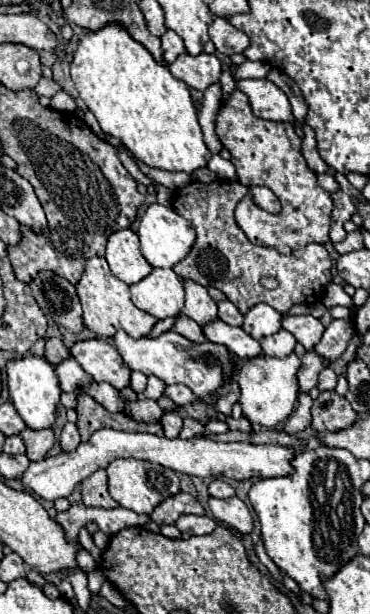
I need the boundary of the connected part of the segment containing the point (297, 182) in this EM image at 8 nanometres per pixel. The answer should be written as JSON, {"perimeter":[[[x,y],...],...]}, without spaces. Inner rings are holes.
{"perimeter":[[[236,89],[234,93],[228,95],[228,99],[222,101],[222,107],[216,115],[216,135],[222,141],[222,145],[230,151],[230,163],[236,167],[236,175],[242,185],[264,185],[268,187],[282,203],[282,213],[280,215],[270,215],[256,207],[252,201],[240,201],[240,207],[236,207],[236,223],[244,231],[244,235],[250,239],[254,245],[266,245],[266,247],[276,247],[280,253],[290,253],[292,249],[300,249],[308,243],[328,243],[328,231],[330,231],[330,215],[334,209],[332,197],[328,191],[324,191],[318,185],[316,173],[306,165],[306,159],[302,157],[302,139],[296,135],[292,123],[274,123],[274,121],[262,121],[254,117],[250,109],[248,97]]]}

